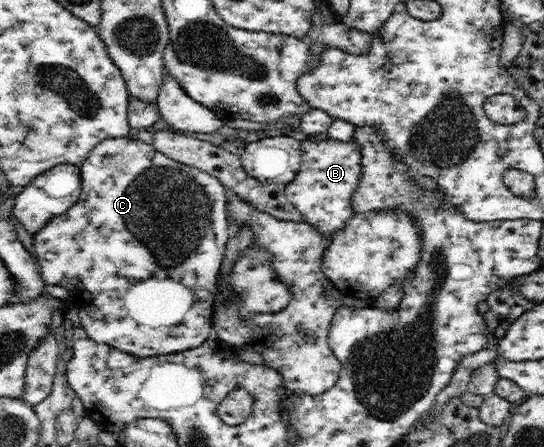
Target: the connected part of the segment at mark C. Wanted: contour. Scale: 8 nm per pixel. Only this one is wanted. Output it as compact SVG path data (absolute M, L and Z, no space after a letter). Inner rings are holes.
M107 138L97 144L88 153L79 165L81 170L82 190L77 203L74 203L67 211L49 220L33 237L34 249L39 265L41 265L42 278L45 283L61 285L69 293L69 300L78 303L81 312L81 324L91 339L97 343L113 346L123 352L129 352L135 356L155 357L177 353L185 349L199 347L209 335L213 327L214 301L218 293L221 262L225 253L225 245L232 235L231 227L227 221L226 188L217 177L197 169L169 159L169 156L157 151L153 144L147 144L133 138Z

